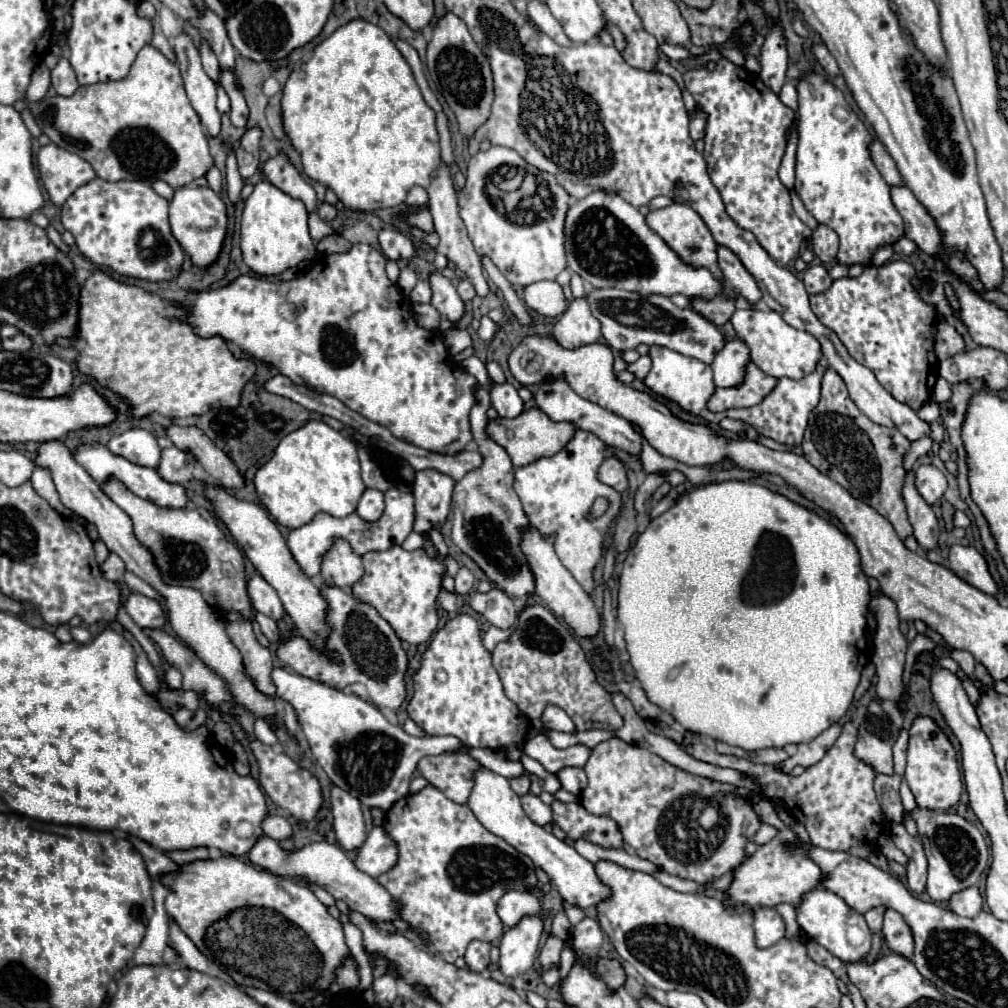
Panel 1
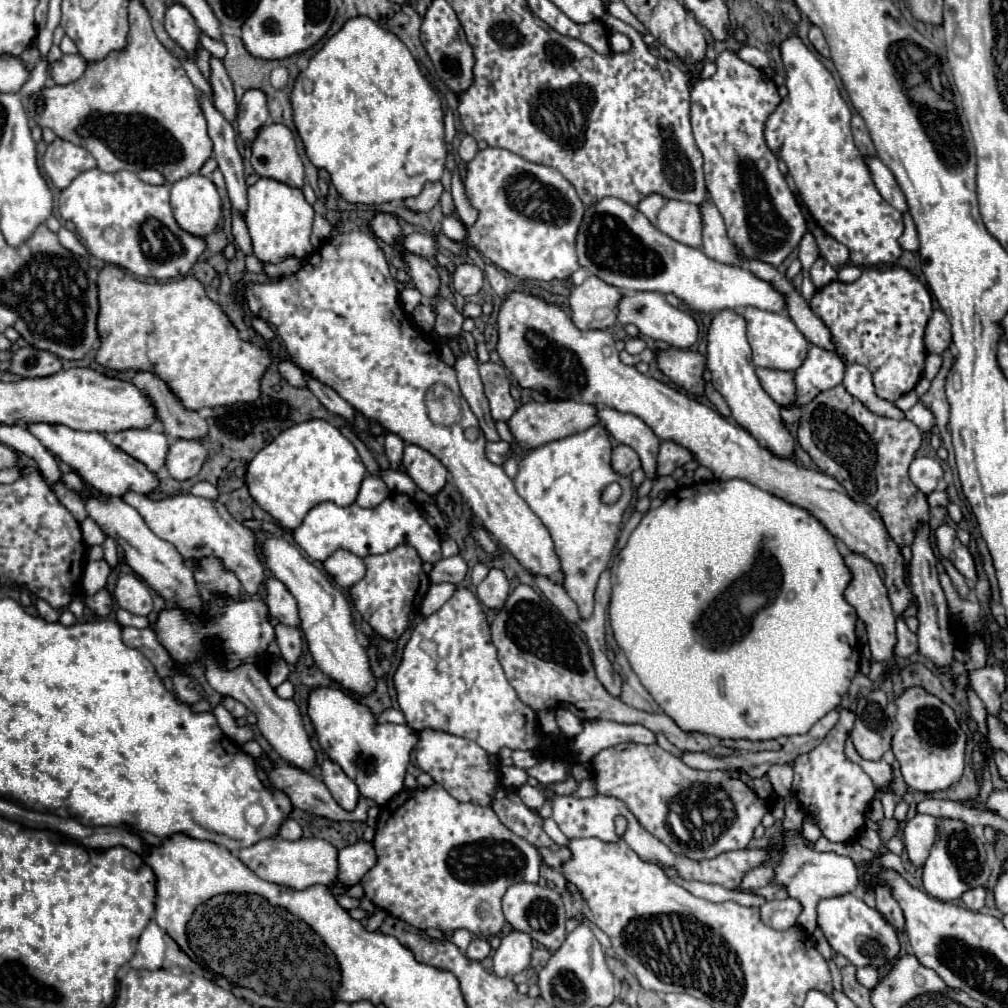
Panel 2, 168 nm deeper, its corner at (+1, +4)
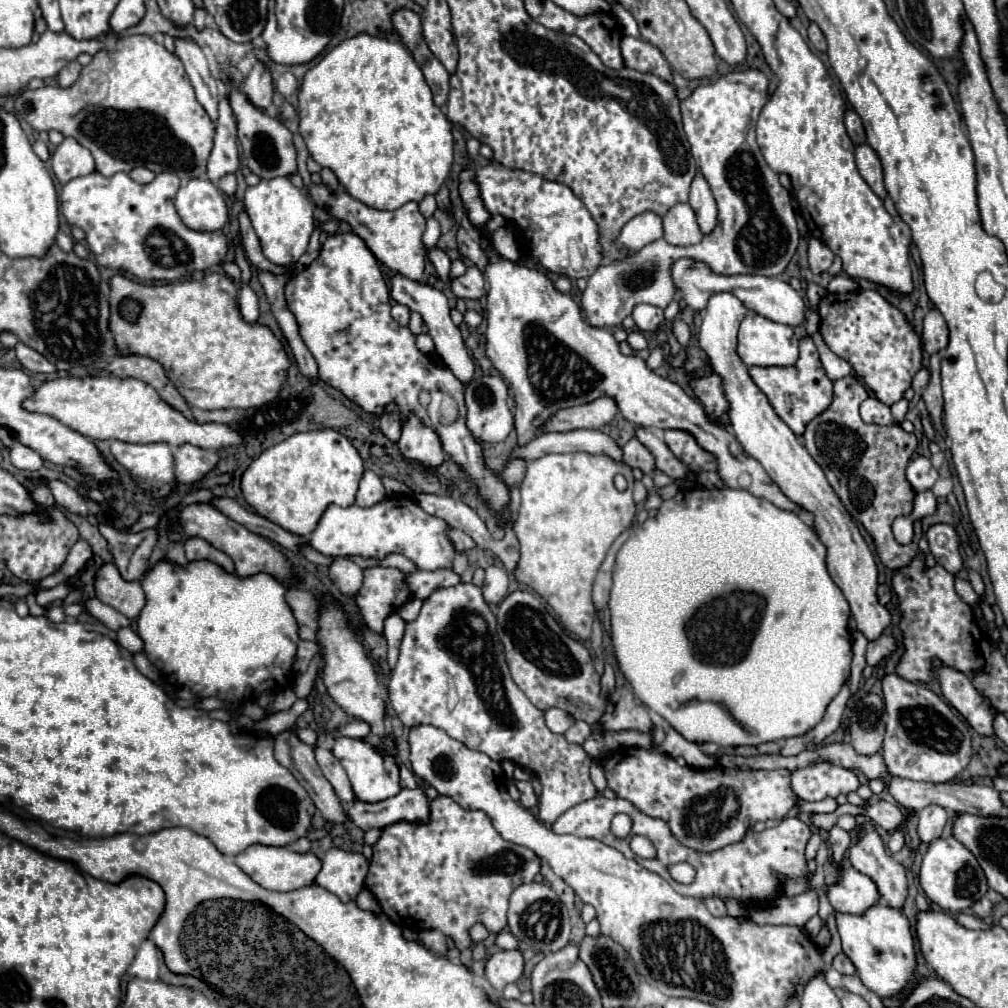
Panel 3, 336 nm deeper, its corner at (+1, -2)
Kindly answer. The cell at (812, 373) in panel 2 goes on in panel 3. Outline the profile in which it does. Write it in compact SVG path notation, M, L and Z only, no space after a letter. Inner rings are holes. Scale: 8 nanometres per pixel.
M815 332L815 334L811 336L811 340L815 342L815 346L817 346L817 350L819 350L819 358L821 358L823 370L825 370L825 374L827 374L827 378L829 378L831 382L835 382L835 380L839 380L839 378L845 378L845 376L849 376L849 374L853 372L851 366L847 366L847 362L843 362L843 358L835 356L835 354L827 348L827 344L823 342L823 338L821 338L819 332Z

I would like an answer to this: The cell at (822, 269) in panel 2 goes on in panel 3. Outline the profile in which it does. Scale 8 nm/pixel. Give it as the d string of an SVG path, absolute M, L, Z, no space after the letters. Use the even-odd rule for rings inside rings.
M817 238L809 240L809 268L815 276L821 276L823 272L829 270L835 254Z

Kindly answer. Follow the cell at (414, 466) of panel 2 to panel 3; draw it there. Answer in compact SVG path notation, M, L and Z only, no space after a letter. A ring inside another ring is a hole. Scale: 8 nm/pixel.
M415 416L403 424L401 440L397 444L405 458L415 460L425 468L437 468L445 460L439 436L431 428L423 426Z

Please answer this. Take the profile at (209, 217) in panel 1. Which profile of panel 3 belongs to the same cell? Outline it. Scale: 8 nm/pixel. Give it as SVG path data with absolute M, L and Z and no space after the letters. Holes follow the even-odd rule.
M193 178L181 186L175 196L175 208L183 224L197 232L215 232L227 222L225 200L207 178Z

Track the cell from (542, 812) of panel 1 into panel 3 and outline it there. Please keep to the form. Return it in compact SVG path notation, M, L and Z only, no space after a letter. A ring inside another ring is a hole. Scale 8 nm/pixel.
M517 782L517 788L519 788L519 792L521 792L521 804L529 810L529 808L535 808L537 806L537 796L535 796L535 792L533 792L533 788L531 788L531 782Z

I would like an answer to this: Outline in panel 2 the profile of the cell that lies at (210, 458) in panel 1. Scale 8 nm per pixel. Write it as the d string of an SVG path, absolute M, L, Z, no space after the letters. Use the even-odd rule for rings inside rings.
M135 372L133 384L153 398L153 404L155 404L157 416L159 416L159 422L165 426L165 432L167 432L167 434L171 434L171 436L175 436L175 438L179 438L179 436L181 436L181 438L203 438L203 436L207 434L207 422L205 422L205 418L201 418L195 410L183 408L181 400L171 392L171 388L167 386L165 380L161 380L161 378L155 376L153 372Z

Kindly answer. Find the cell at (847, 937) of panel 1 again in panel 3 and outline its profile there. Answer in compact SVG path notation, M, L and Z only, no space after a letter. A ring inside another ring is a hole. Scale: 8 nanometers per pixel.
M881 902L867 908L863 914L835 912L835 920L843 942L843 952L849 956L859 978L869 990L881 998L887 998L899 994L911 982L915 970L915 948L909 920L901 914L901 910Z

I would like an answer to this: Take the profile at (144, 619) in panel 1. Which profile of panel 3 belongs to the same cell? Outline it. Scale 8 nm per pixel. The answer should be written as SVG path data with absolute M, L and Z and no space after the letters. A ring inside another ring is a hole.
M105 564L95 578L97 598L127 618L137 618L145 606L145 592L141 582L127 582L121 578L115 564Z

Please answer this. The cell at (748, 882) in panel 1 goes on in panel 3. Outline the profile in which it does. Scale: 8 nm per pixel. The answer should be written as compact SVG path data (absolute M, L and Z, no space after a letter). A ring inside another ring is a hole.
M843 866L843 874L831 886L827 886L827 898L837 912L863 914L879 900L877 886L865 874L859 874L853 866Z

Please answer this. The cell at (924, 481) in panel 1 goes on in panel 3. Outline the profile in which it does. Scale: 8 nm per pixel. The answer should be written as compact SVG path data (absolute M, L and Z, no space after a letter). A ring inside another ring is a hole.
M919 456L919 458L911 460L907 466L907 480L915 492L931 490L931 486L935 484L937 478L939 478L939 472L933 468L929 458Z

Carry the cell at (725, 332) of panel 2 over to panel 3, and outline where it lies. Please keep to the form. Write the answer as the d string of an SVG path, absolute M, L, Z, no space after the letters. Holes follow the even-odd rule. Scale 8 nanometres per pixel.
M713 294L699 332L699 346L707 354L709 364L715 374L723 380L725 400L729 404L729 420L737 440L743 450L761 462L771 480L783 490L787 498L803 506L803 510L811 512L815 518L815 532L819 540L827 546L827 570L833 582L839 586L843 596L851 606L851 614L857 622L857 630L865 634L867 640L877 640L889 626L891 614L885 606L879 604L877 598L877 564L875 558L847 514L845 506L829 486L823 468L809 456L807 448L797 440L793 430L775 414L767 396L755 386L749 376L749 368L737 354L737 332L741 320L747 316L747 308L733 294Z

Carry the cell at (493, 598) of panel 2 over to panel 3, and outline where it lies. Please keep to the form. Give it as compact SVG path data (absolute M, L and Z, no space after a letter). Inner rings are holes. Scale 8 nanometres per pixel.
M489 566L485 570L485 584L483 584L483 598L489 604L499 604L507 596L509 590L509 578L505 568L501 566Z

